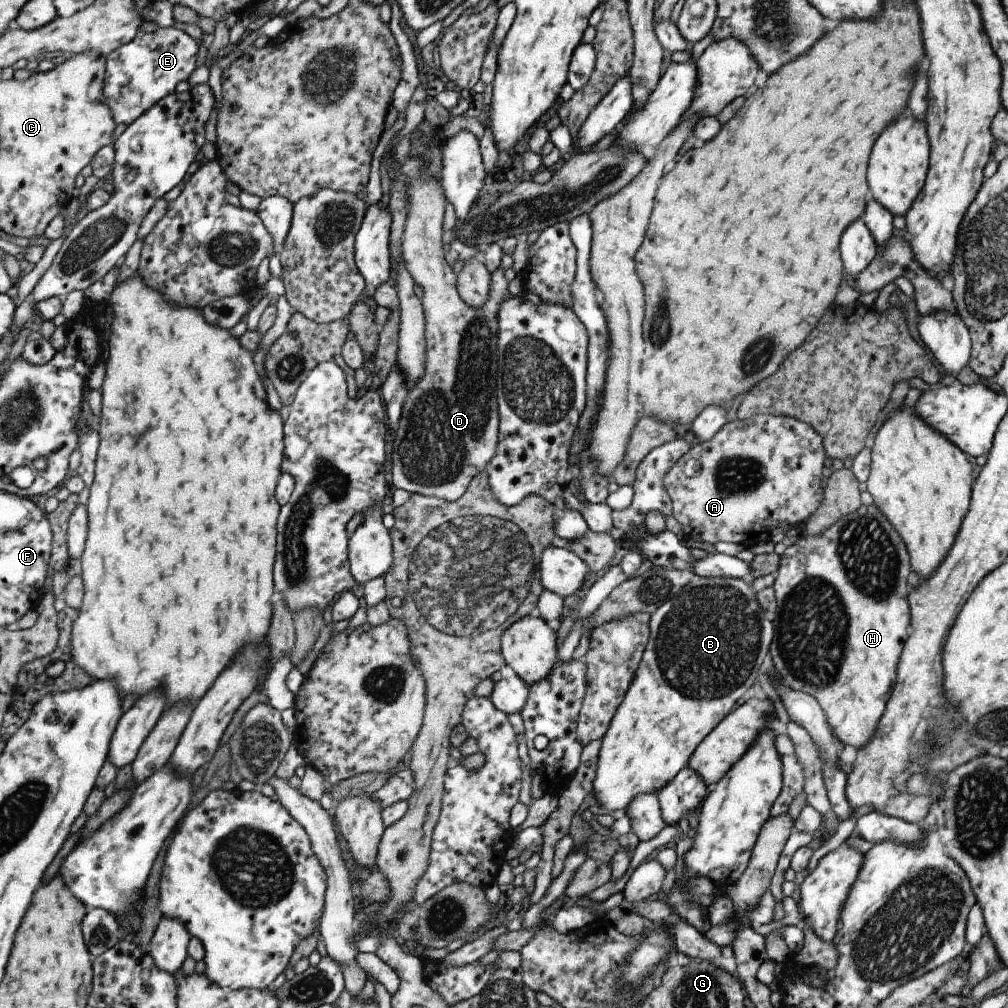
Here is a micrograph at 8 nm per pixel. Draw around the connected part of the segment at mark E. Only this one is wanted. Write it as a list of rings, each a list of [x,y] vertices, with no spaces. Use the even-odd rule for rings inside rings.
[[[159,27],[156,31],[145,33],[137,31],[135,36],[127,43],[118,46],[115,50],[106,54],[104,62],[103,94],[105,102],[112,114],[115,124],[133,122],[141,113],[153,106],[159,99],[167,96],[175,90],[177,82],[187,81],[189,74],[195,68],[199,46],[194,38],[191,38],[183,29],[173,27]]]

